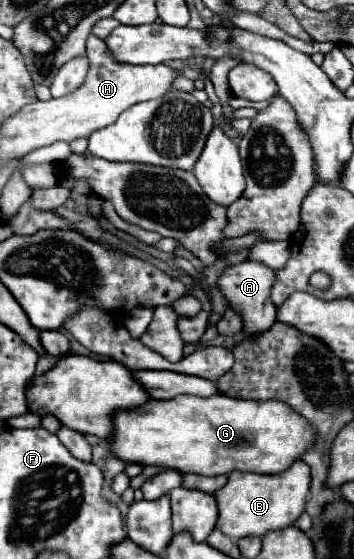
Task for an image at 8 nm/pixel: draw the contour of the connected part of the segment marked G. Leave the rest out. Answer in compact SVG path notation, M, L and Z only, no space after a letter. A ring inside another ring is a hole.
M214 395L212 399L168 399L168 401L148 401L144 407L116 413L114 417L114 437L112 453L124 461L136 461L142 465L164 465L178 471L198 473L198 475L228 475L230 471L250 471L250 473L282 473L294 461L316 445L318 433L302 415L298 415L290 405L268 399L232 399L226 395Z

